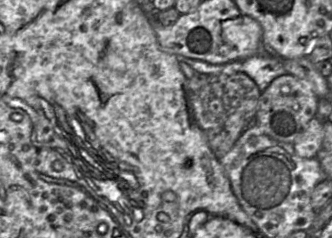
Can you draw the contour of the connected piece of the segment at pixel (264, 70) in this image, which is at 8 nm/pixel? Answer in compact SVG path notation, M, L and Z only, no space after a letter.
M261 52L257 55L254 55L244 60L232 61L229 63L219 64L219 65L210 64L204 61L191 59L184 56L177 56L177 57L179 61L185 62L191 68L193 68L196 72L199 72L202 74L218 75L218 74L233 74L233 73L243 72L255 81L261 93L270 85L270 83L275 78L281 75L285 75L287 73L283 65L282 59L288 59L288 58L280 58L273 53Z

